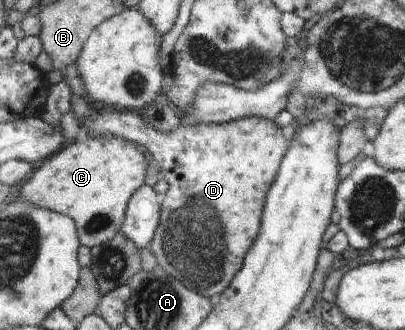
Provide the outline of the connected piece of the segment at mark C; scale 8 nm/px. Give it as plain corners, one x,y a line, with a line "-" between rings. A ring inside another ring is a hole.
102,136
100,139
90,138
86,141
72,143
59,149
45,160
32,177
22,183
20,203
30,203
38,209
49,209
73,218
78,228
78,237
83,246
93,248
109,241
118,233
124,223
126,209
130,198
142,185
146,177
146,169
151,158
145,150
131,141
116,136

